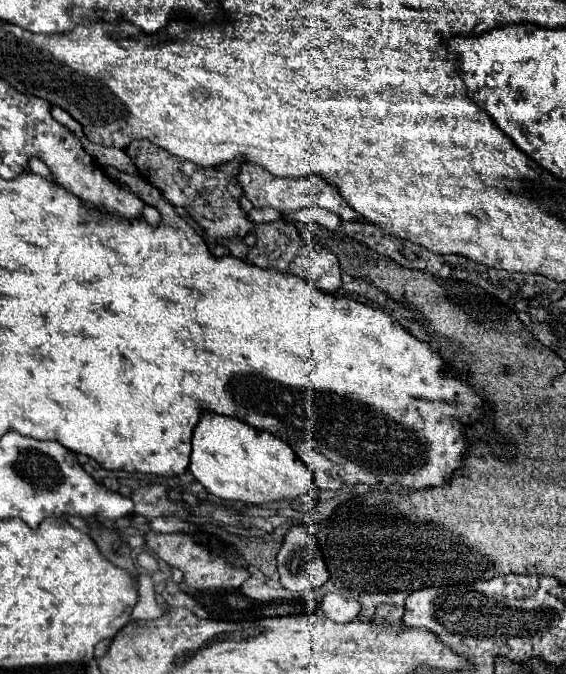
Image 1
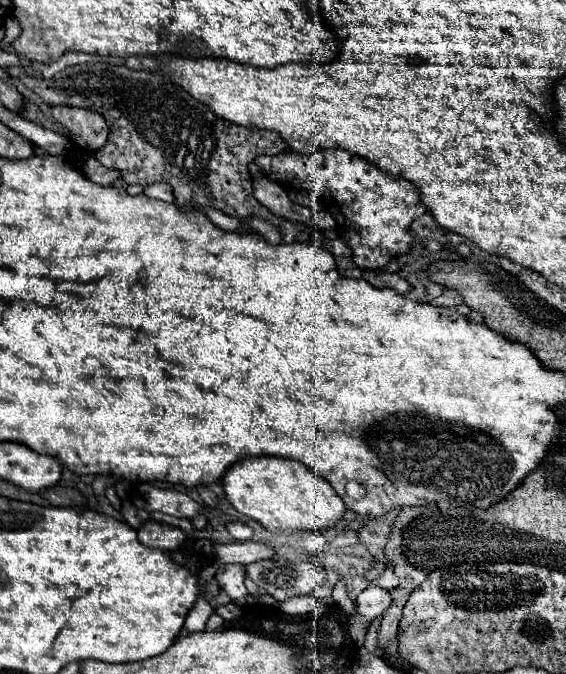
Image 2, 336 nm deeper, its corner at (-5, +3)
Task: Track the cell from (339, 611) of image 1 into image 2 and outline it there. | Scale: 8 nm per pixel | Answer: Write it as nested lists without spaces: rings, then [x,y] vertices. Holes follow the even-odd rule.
[[[367,587],[363,593],[359,593],[357,601],[355,601],[355,611],[349,615],[347,621],[347,631],[351,641],[357,647],[363,647],[365,643],[365,635],[369,625],[391,605],[391,595],[389,591],[381,589],[381,587]]]

